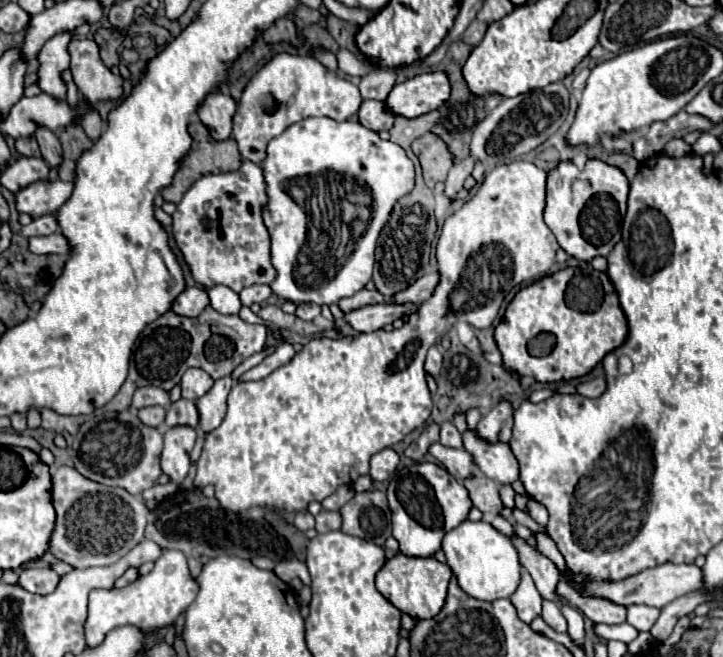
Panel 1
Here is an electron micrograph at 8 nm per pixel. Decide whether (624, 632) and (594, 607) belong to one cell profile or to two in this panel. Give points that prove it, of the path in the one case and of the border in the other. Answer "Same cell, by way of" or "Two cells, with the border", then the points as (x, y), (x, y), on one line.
Two cells, with the border (594, 625), (606, 624), (609, 626), (616, 626), (619, 624), (623, 624), (623, 622), (626, 621)

